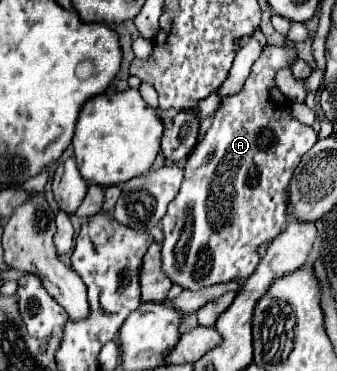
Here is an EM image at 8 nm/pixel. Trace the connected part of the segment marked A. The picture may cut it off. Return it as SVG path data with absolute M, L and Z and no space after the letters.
M265 46L241 90L221 102L213 114L211 128L185 160L181 190L167 206L167 214L161 220L161 228L165 232L163 270L171 282L187 290L201 290L219 282L249 278L259 264L259 246L273 242L273 238L277 238L277 234L287 226L289 180L301 156L317 142L313 128L291 116L291 102L275 84L277 72L281 68L291 68L295 60L297 50L291 46Z

